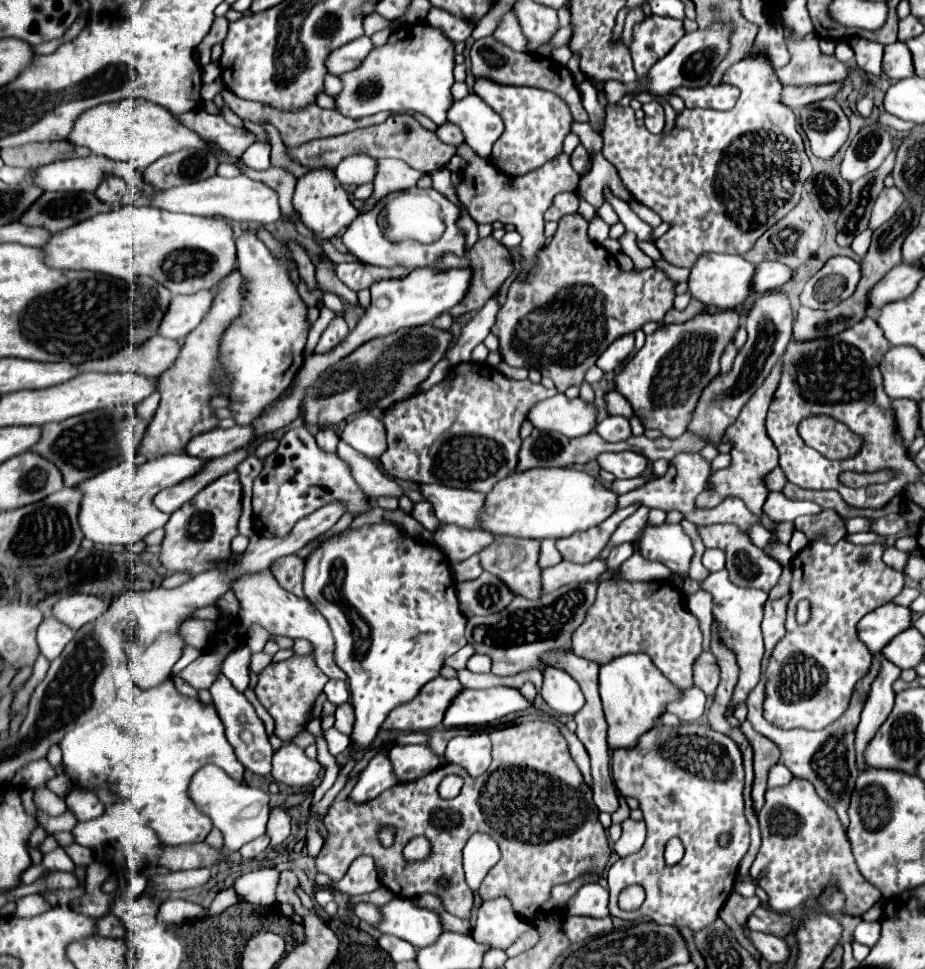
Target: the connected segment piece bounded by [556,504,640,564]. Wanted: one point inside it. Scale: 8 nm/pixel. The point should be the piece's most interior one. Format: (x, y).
(581, 547)

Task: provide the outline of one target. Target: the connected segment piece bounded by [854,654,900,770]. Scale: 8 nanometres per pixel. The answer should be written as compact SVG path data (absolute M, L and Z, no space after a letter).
M876 654L876 660L882 662L882 672L872 684L870 696L868 696L866 706L862 710L860 724L856 728L856 742L854 744L856 744L856 764L860 770L870 768L864 760L864 752L868 748L870 740L876 736L878 728L886 722L888 714L892 712L892 704L894 704L892 684L900 676L900 668L896 668L894 664L888 664L880 654Z

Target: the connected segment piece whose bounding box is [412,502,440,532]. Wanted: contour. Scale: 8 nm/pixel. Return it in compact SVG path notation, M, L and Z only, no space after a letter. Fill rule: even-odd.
M418 502L418 504L414 504L412 516L414 516L426 530L430 530L430 532L434 532L436 526L440 526L440 522L436 520L436 516L434 516L434 512L432 512L432 506L430 506L428 502Z

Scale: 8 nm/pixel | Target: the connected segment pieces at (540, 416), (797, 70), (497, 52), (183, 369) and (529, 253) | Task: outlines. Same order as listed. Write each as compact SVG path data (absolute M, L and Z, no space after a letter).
M564 394L546 398L530 408L526 418L536 430L560 432L564 436L576 438L594 430L596 426L596 408L584 404L584 400L568 400Z
M772 16L776 24L784 28L784 42L792 54L788 66L778 68L778 78L782 84L790 86L810 86L810 84L832 84L844 82L850 74L850 66L838 62L834 56L826 56L820 52L818 36L808 34L802 40L792 38L792 30L782 24L780 16Z
M492 36L476 40L472 44L470 58L472 58L472 74L474 76L488 76L490 80L496 80L500 84L510 84L510 86L534 86L534 88L554 92L556 96L560 96L568 104L574 120L578 120L578 122L588 120L588 114L582 108L580 90L574 86L574 80L572 80L566 66L560 66L550 58L536 56L534 52L514 52L508 46L504 46L502 42L498 42L496 38L492 38Z
M236 270L218 284L214 306L210 308L206 318L198 324L198 328L194 328L194 332L186 336L186 344L182 346L174 364L158 378L158 392L162 400L148 426L148 436L144 436L144 444L140 446L140 452L148 460L164 454L182 454L184 444L188 444L188 440L192 440L200 432L216 428L218 420L212 416L212 410L208 406L210 398L214 398L216 394L212 392L212 384L208 384L208 380L212 380L212 364L216 364L216 352L224 326L228 326L230 320L234 320L240 314L240 308L242 308L242 276Z
M462 144L458 148L458 154L468 160L468 168L462 170L462 182L458 186L458 200L468 208L470 216L480 224L490 224L494 220L506 220L506 224L514 224L516 230L522 236L522 256L524 256L524 268L518 274L524 276L532 264L536 264L536 252L544 246L544 212L552 204L552 198L558 192L570 192L578 188L580 174L574 172L570 166L568 154L558 154L554 160L546 162L544 166L536 168L534 172L528 172L518 178L508 178L500 170L494 168L490 160L484 160L476 154L472 154L472 148L468 144Z

